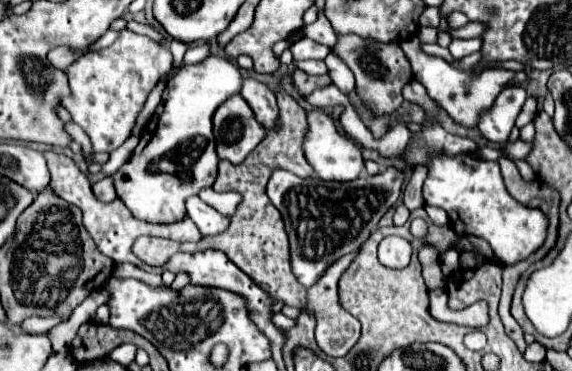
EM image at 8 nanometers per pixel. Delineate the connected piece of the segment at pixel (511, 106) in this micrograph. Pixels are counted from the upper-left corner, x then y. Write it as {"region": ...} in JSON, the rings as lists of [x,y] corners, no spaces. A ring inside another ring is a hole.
{"region":[[[521,85],[505,87],[499,93],[499,97],[495,99],[495,105],[491,107],[491,111],[481,115],[479,131],[483,133],[483,137],[491,143],[503,145],[509,139],[509,133],[515,125],[515,119],[521,111],[525,99],[527,99],[527,93]]]}

